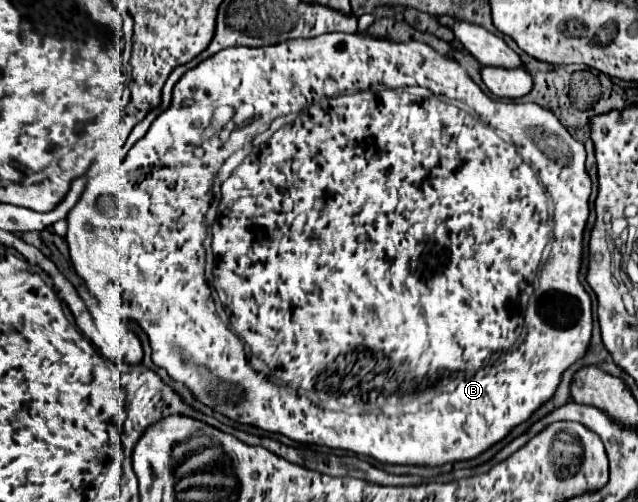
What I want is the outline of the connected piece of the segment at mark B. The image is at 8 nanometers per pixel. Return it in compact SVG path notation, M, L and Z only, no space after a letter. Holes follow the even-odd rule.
M325 33L325 35L323 35L323 37L314 37L314 38L307 38L307 39L305 39L305 38L299 38L299 39L290 39L290 40L286 40L286 41L283 41L283 43L277 43L277 45L269 45L269 47L229 47L229 49L223 49L223 51L219 51L219 53L215 53L215 55L213 55L213 57L209 57L209 59L205 59L205 61L201 61L201 63L199 63L199 65L197 65L197 67L195 67L195 69L191 69L191 71L187 71L187 73L185 73L185 75L183 75L183 77L181 77L181 79L179 79L179 83L177 83L177 85L175 85L175 87L173 87L173 89L175 89L175 91L173 91L173 93L175 93L175 95L173 95L173 99L171 99L171 105L169 105L169 107L167 107L167 109L165 109L165 111L163 111L163 113L161 113L161 115L159 115L159 117L157 117L157 119L155 119L155 121L153 121L153 125L151 125L151 129L149 129L149 131L147 131L147 135L145 135L145 137L143 137L143 139L139 139L139 141L137 141L137 143L135 143L135 145L133 145L133 147L131 147L131 149L129 149L129 153L127 153L127 157L125 157L125 161L123 161L123 163L121 163L121 167L119 167L119 169L117 169L117 171L113 171L113 173L107 173L107 175L105 175L105 173L99 173L99 175L95 175L95 177L91 177L91 179L89 179L89 181L87 181L87 187L85 187L85 191L83 191L83 195L81 195L81 199L79 199L79 201L77 201L77 205L75 205L75 207L73 207L73 209L71 209L71 213L69 213L69 215L67 215L67 223L69 223L69 229L67 229L67 235L65 235L65 239L67 239L67 245L69 245L69 255L71 255L71 261L73 261L73 267L75 267L75 271L77 271L77 273L79 273L79 277L83 277L83 281L85 281L85 283L87 283L87 287L89 287L89 291L91 291L91 293L93 293L93 295L95 295L95 297L97 297L97 299L99 299L99 303L103 303L103 305L107 305L107 307L111 307L111 309L113 309L113 311L117 311L117 315L119 315L119 317L121 317L121 319L133 319L133 321L137 321L137 323L139 323L139 325L141 325L141 329L143 329L143 331L145 331L145 333L147 333L147 335L149 335L149 343L151 343L151 349L153 349L153 355L151 355L151 357L153 357L153 363L155 363L155 365L159 365L159 367L163 367L163 369L167 369L167 373L169 373L169 375L171 375L171 377L173 377L173 379L175 379L175 381L181 381L181 383L185 383L185 385L187 385L187 387L189 387L189 389L191 389L191 391L193 391L193 395L195 395L195 397L197 397L197 399L199 399L199 401L201 401L201 403L205 403L205 405L209 405L209 407L213 407L213 409L215 409L215 411L219 411L219 413L223 413L223 415L227 415L227 417L229 417L229 419L235 419L235 421L241 421L241 423L249 423L249 425L255 425L255 427L259 427L259 429L263 429L263 431L271 431L271 433L281 433L281 435L285 435L285 437L289 437L289 439L293 439L293 441L299 441L299 443L315 443L315 445L325 445L325 447L331 447L331 449L345 449L345 451L353 451L353 453L361 453L361 455L369 455L369 457L373 457L373 459L377 459L377 461L381 461L381 463L401 463L401 465L443 465L443 463L449 463L449 461L463 461L463 459L473 459L473 457L477 457L477 455L479 455L479 453L483 453L483 451L485 451L485 449L489 449L489 447L491 447L491 445L493 445L493 443L497 443L497 441L501 441L501 439L503 439L503 437L505 437L505 435L507 435L507 433L509 433L509 431L511 431L511 429L513 429L513 427L515 427L515 425L519 425L519 423L523 423L523 421L527 421L527 419L529 419L529 417L531 417L531 413L533 413L533 411L535 411L535 409L537 409L537 407L539 407L539 405L541 405L541 403L545 403L545 401L547 401L547 399L551 399L551 397L553 397L553 393L555 393L555 389L557 389L557 385L559 385L559 379L561 379L561 373L563 373L563 371L565 371L565 369L567 369L567 367L569 367L569 365L571 365L571 363L573 363L573 361L577 361L577 359L579 359L579 357L583 357L583 353L585 353L585 351L587 351L587 345L589 345L589 339L591 339L591 323L593 323L593 319L591 319L591 299L589 299L589 295L587 295L587 291L585 291L585 289L583 289L583 285L581 285L581 283L579 283L579 267L581 267L581 241L583 241L583 229L585 229L585 223L587 223L587 217L589 217L589 193L591 193L591 179L589 179L589 175L587 175L587 171L585 171L585 147L583 147L583 145L581 145L581 143L577 143L577 141L575 141L575 139L573 139L573 137L571 137L571 135L569 135L569 133L567 133L567 129L565 129L565 127L563 127L563 125L561 125L561 123L559 123L559 121L557 121L557 117L555 117L555 115L553 115L553 113L551 113L551 111L547 111L547 109L543 109L543 107L539 107L539 105L537 105L537 103L503 103L503 101L493 101L493 99L489 99L489 97L487 97L487 95L485 95L485 93L483 93L483 91L481 91L481 89L479 89L479 87L477 87L477 85L475 85L475 83L473 83L473 81L471 81L471 79L469 79L469 77L467 77L467 75L465 75L465 73L463 73L463 71L465 71L465 69L463 69L463 67L461 67L461 65L459 65L459 63L457 63L457 61L453 61L453 59L449 59L449 57L445 57L445 55L439 55L439 53L437 53L437 51L433 51L433 49L431 49L431 47L429 47L429 45L425 45L425 43L415 43L415 41L411 41L411 43L393 43L393 41L383 41L383 39L375 39L375 37L371 37L371 35L367 35L367 33L355 33L355 35L349 35L349 33ZM405 87L425 87L425 89L427 89L427 91L431 91L431 93L429 93L429 95L427 95L427 97L415 97L415 95L411 95L411 93L407 93L407 91L405 91ZM221 103L227 103L227 105L233 105L233 107L239 107L239 105L243 105L243 103L251 103L251 105L253 105L253 107L255 107L255 123L253 123L253 125L257 125L257 131L259 131L259 133L261 133L261 131L265 131L265 129L268 129L268 130L267 130L267 131L265 131L265 132L263 132L263 133L261 133L261 134L259 134L259 135L257 135L257 136L256 136L256 137L255 137L255 138L254 138L254 140L253 140L253 142L252 142L252 144L254 144L254 145L256 145L256 146L259 146L259 145L260 145L260 144L264 144L264 143L265 143L265 145L263 145L263 147L259 147L259 149L257 149L257 151L253 151L253 153L251 153L251 155L249 155L249 157L247 157L247 159L245 159L245 161L243 161L243 160L244 160L244 158L245 158L245 157L246 157L246 152L244 152L244 150L238 150L238 151L236 151L236 152L235 152L235 153L233 153L233 151L235 151L235 149L239 149L239 147L241 147L241 145L243 145L243 141L239 141L239 139L233 139L233 141L235 141L235 143L233 143L233 141L227 141L227 143L223 143L223 141L221 141L221 139L219 139L219 135L215 135L215 137L211 137L211 139L209 139L209 141L205 141L205 143L203 143L203 141L201 141L201 131L203 131L203 127L205 127L205 125L207 125L207 123L209 123L209 119L211 119L211 115L213 115L213 111L215 111L215 107L217 107L217 105L221 105ZM221 197L223 197L223 207L225 207L225 209L223 209L223 211L221 211L221 221L220 221L220 220L218 220L218 221L216 221L216 222L215 222L215 223L214 223L214 224L213 224L213 225L212 225L212 222L213 222L213 221L215 221L215 220L216 220L216 219L217 219L217 217L218 217L218 216L219 216L219 205L220 205L220 203L221 203L221 201L220 201L220 199L221 199ZM205 225L206 225L206 226L208 226L208 227L210 227L210 226L211 226L211 225L212 225L212 226L211 226L211 227L210 227L210 231L211 231L211 235L212 235L212 240L211 240L211 239L206 239L206 240L205 240L205 238L206 238L206 237L207 237L207 235L208 235L208 232L209 232L209 228L208 228L208 227L206 227L206 226L205 226ZM551 236L553 236L553 249L551 249L551 255L549 255L549 259L547 259L547 261L545 261L545 265L543 265L543 269L541 269L541 275L539 275L539 285L537 285L537 289L535 289L535 291L533 291L533 279L535 279L535 271L537 271L537 265L539 265L539 257L541 257L541 251L543 251L543 247L545 247L545 243L547 243L547 244L548 244L548 243L549 243L549 239L551 239ZM206 241L209 241L209 243L210 243L210 241L212 241L212 249L211 249L211 248L210 248L210 246L209 246L209 245L208 245L208 246L206 246L206 247L208 247L208 249L206 249L206 267L205 267L205 257L203 257L203 255L205 255L205 243L206 243ZM205 274L206 274L206 277L207 277L207 279L208 279L208 281L209 281L209 282L210 282L210 284L211 284L211 283L212 283L212 281L213 281L213 280L214 280L214 279L215 279L215 289L217 289L217 293L219 293L219 299L221 299L221 303L223 303L223 306L222 306L222 305L221 305L221 307L220 307L220 308L218 308L218 309L216 309L216 311L215 311L215 301L213 301L213 297L211 297L211 289L209 289L209 285L207 285L207 279L205 279ZM231 331L235 331L235 333L237 333L237 335L239 335L239 337L243 337L243 339L245 339L245 343L247 343L247 345L249 345L249 347L251 347L251 353L253 353L253 355L257 355L257 357L259 357L259 359L261 359L261 361L265 361L265 363L267 363L267 365L269 365L269 373L263 373L263 371L255 371L255 369L253 369L253 367L251 367L251 363L249 363L249 357L247 357L247 355L245 355L245 349L243 349L243 345L239 345L239 337L235 337L235 333L231 333ZM301 391L313 391L313 393L315 393L315 395L317 395L317 399L315 399L315 401L313 401L313 399L309 399L309 397L305 397L305 395L303 395L303 393L301 393Z

